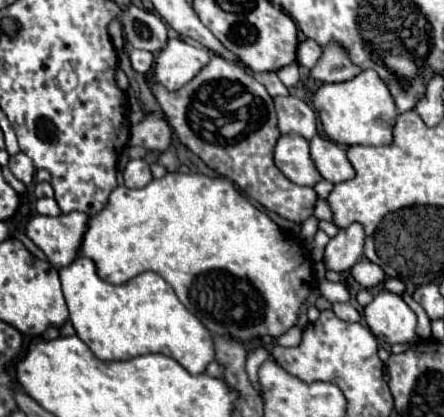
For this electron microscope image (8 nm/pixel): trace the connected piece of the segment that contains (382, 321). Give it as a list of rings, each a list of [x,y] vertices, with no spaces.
[[[381,290],[373,302],[363,308],[363,318],[375,336],[383,336],[387,344],[405,344],[415,340],[417,316],[399,294]]]

